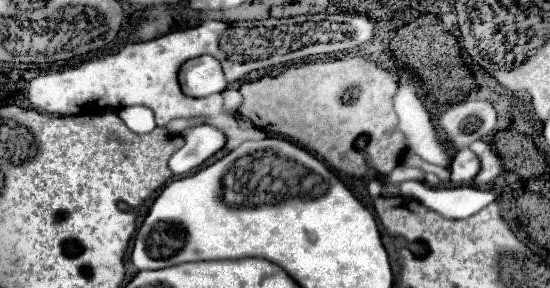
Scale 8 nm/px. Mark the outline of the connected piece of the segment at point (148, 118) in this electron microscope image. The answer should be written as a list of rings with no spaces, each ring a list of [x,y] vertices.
[[[129,106],[129,108],[121,108],[119,118],[137,134],[145,134],[151,132],[157,124],[155,124],[155,116],[149,108],[145,106]]]

